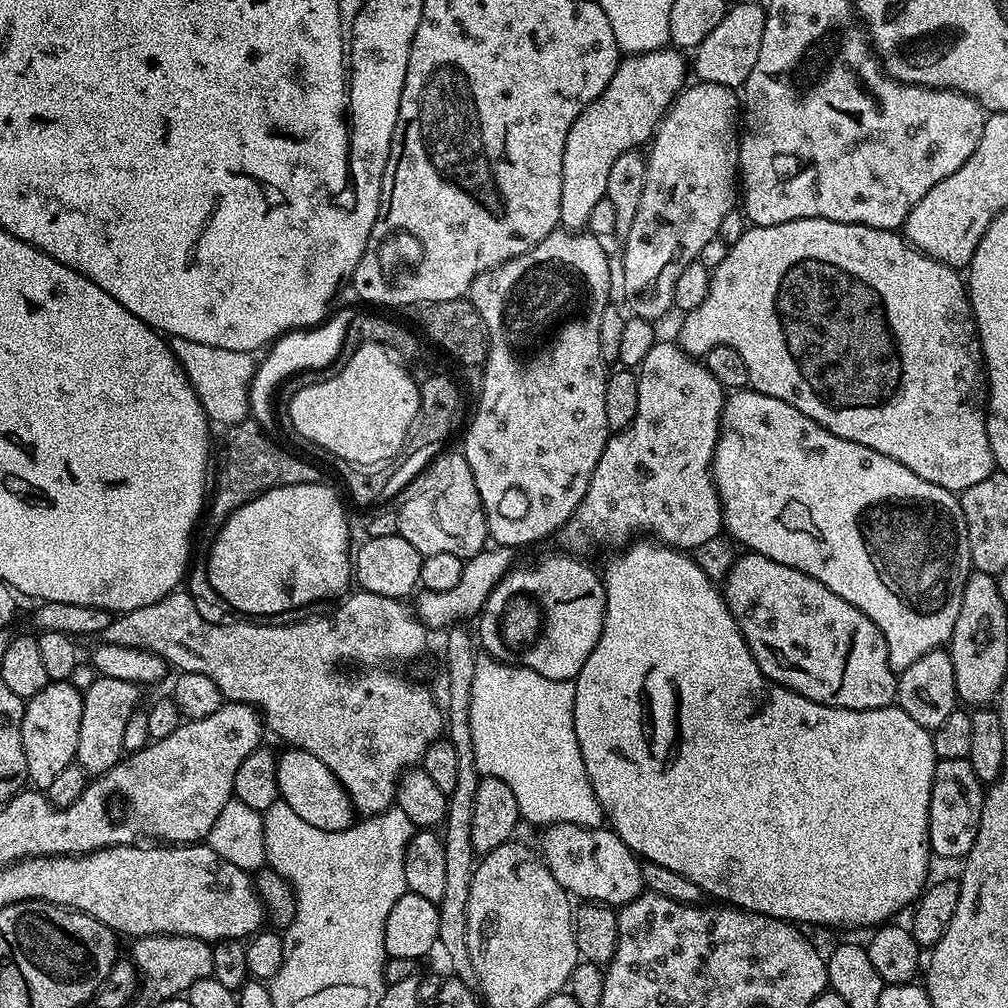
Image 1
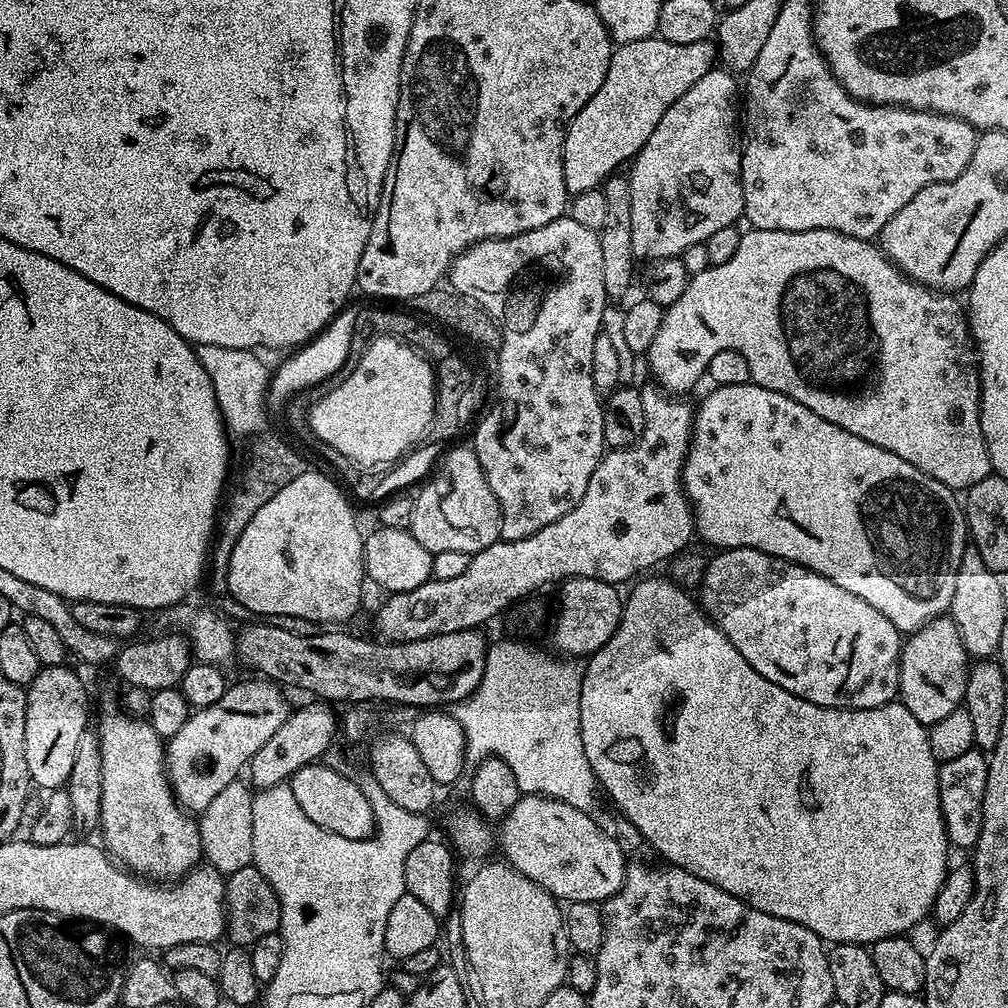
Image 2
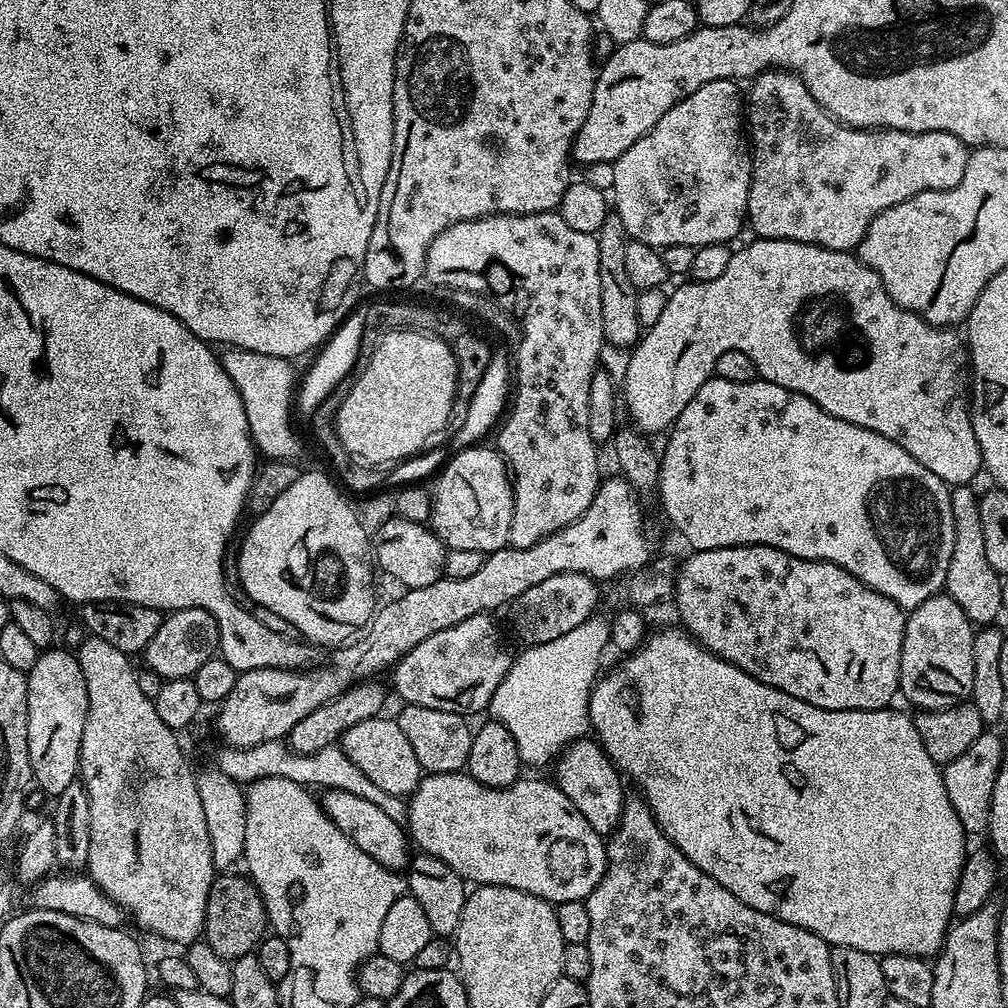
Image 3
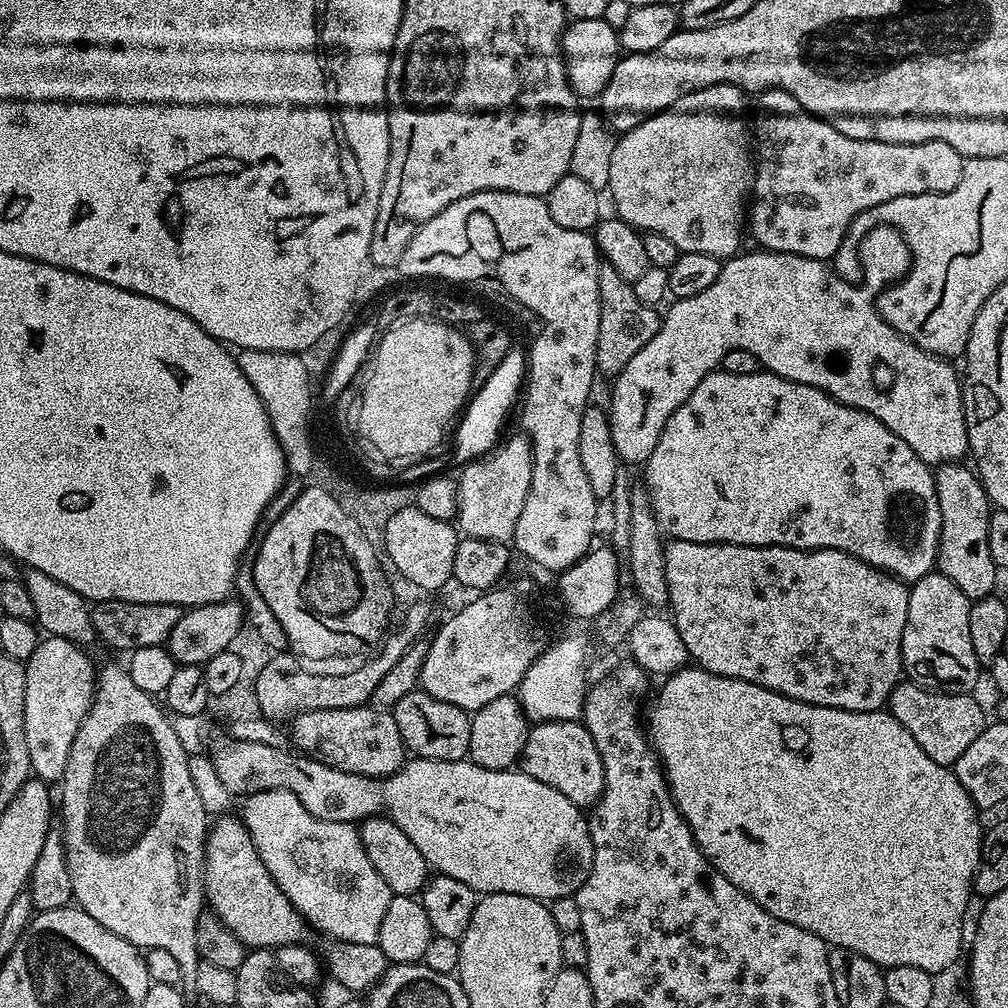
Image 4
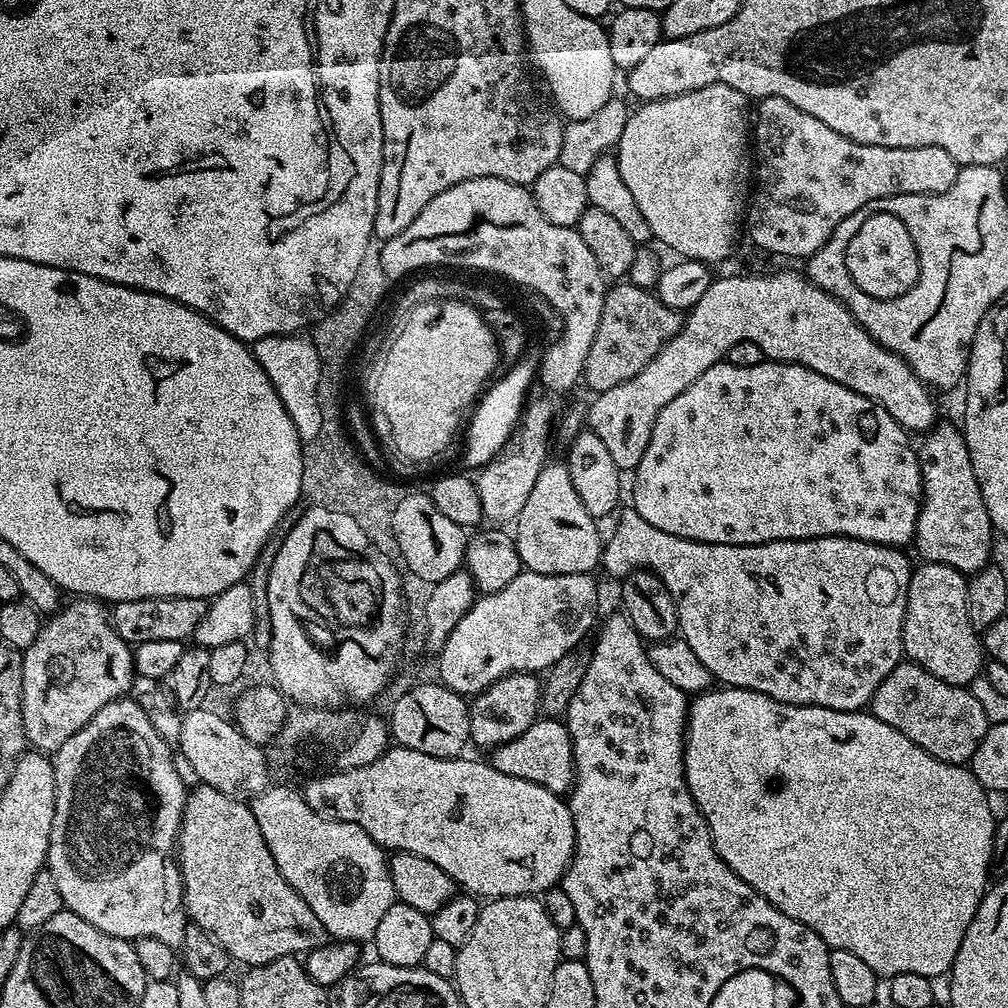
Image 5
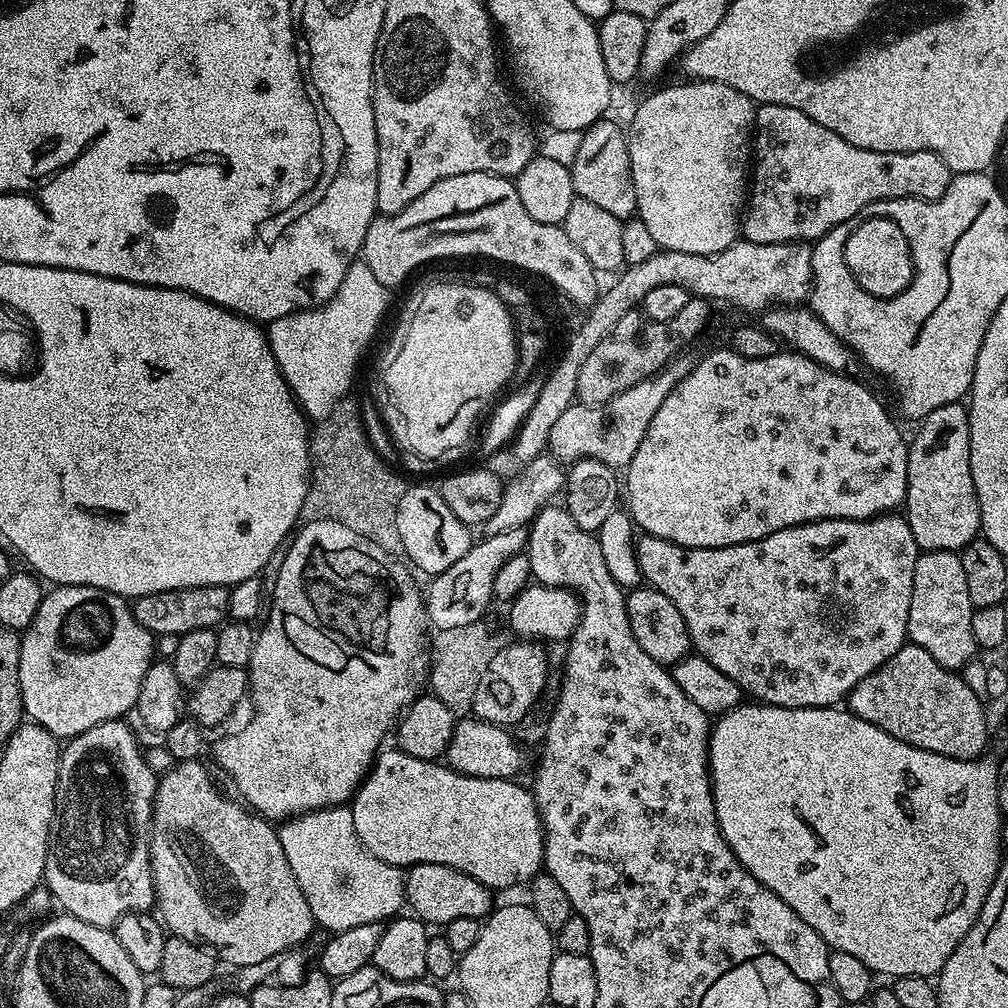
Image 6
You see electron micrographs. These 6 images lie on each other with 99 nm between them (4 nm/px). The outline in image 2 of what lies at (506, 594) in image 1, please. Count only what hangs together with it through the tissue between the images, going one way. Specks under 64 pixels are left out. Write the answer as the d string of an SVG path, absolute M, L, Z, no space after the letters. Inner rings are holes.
M574 578L559 585L560 609L552 628L552 644L568 658L587 658L598 651L622 624L622 607L616 597L617 585L598 578Z

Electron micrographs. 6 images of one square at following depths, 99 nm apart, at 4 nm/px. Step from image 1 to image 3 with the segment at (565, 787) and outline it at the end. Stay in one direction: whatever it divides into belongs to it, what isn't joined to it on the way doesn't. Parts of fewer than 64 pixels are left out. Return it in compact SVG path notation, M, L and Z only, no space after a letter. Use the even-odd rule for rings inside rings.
M594 614L582 626L570 630L570 634L562 634L562 638L554 638L554 642L525 647L525 652L513 659L506 678L502 678L498 690L494 690L490 716L510 730L518 746L521 765L528 767L529 764L532 768L540 768L548 763L551 765L568 745L589 731L588 699L592 697L592 687L602 672L600 659L604 656L604 647L607 649L609 644L609 621L603 620L600 614Z

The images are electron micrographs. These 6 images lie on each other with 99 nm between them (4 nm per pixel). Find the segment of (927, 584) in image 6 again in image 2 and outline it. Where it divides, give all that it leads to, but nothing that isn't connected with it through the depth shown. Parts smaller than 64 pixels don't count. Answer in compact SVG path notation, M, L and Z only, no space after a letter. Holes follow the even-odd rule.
M951 615L935 616L903 641L900 649L899 699L910 710L910 714L914 714L914 718L918 718L918 722L922 722L925 726L942 722L946 714L950 714L964 703L969 667L968 651L962 642L962 634L958 632L958 626L952 621Z

